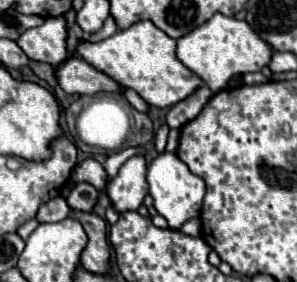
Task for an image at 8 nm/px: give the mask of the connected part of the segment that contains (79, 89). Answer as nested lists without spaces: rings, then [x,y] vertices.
[[[69,59],[61,69],[55,71],[57,83],[63,87],[65,93],[75,95],[95,95],[101,91],[123,93],[123,87],[107,77],[107,73],[99,73],[93,65],[87,65],[83,59]]]

